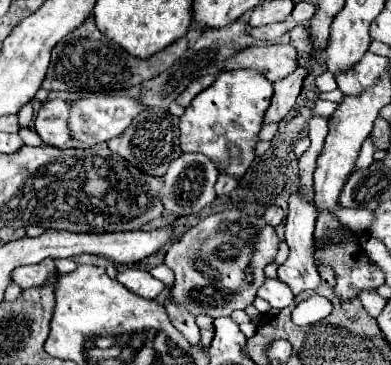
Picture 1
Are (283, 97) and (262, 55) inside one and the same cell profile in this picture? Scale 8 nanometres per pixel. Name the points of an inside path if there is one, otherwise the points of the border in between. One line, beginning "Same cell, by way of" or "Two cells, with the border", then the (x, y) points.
Two cells, with the border (273, 83), (277, 82), (278, 80), (286, 78), (286, 76), (292, 74), (292, 72), (296, 70), (296, 68), (298, 68), (299, 66)

